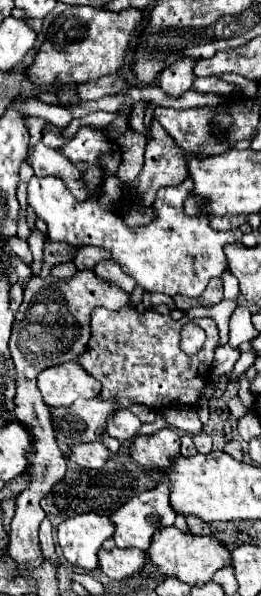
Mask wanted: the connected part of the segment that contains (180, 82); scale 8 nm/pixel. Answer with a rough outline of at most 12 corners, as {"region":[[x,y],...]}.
{"region":[[187,57],[159,75],[159,87],[175,99],[195,79]]}

